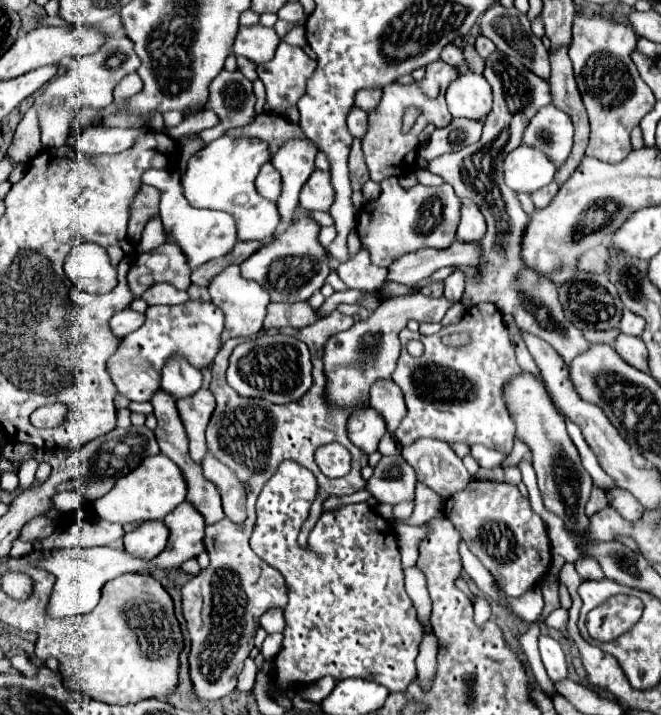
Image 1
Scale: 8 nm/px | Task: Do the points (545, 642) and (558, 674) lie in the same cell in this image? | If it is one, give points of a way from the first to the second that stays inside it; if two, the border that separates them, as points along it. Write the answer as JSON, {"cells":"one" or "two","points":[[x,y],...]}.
{"cells":"one","points":[[557,655]]}

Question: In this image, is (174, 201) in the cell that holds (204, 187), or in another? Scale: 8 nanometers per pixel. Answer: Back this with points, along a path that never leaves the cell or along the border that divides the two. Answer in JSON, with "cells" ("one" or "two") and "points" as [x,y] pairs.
{"cells":"two","points":[[181,174],[181,188],[189,204],[195,208],[218,210],[230,214],[235,219],[238,241]]}

